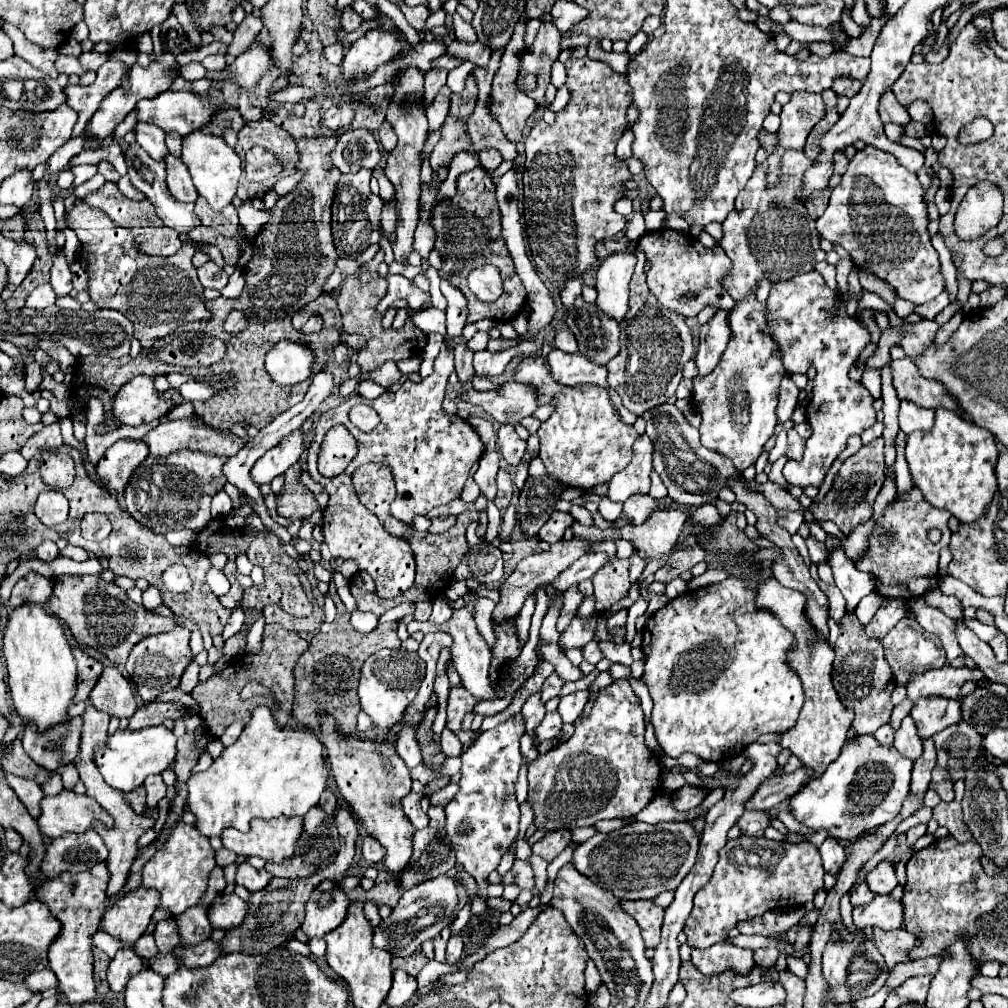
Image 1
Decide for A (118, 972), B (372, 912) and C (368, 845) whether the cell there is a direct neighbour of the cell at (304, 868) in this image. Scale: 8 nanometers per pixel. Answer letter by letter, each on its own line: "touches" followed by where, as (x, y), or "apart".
A: apart
B: apart
C: apart

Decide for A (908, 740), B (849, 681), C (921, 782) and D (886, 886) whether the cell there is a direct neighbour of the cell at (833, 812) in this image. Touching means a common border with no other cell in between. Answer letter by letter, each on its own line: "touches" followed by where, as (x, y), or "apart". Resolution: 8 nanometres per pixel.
A: touches (902, 753)
B: touches (866, 733)
C: touches (910, 777)
D: apart

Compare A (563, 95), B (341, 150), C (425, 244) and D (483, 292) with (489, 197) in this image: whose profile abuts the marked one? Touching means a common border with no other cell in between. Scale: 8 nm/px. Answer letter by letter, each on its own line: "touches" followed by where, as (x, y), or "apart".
A: apart
B: apart
C: touches (434, 233)
D: touches (468, 277)

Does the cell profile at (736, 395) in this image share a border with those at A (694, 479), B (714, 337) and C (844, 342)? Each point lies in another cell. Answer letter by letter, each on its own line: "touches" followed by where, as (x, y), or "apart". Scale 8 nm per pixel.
A: touches (717, 451)
B: touches (725, 348)
C: touches (773, 340)

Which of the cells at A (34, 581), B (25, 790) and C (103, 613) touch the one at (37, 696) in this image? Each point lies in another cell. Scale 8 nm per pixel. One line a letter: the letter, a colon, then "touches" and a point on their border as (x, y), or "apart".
A: touches (29, 602)
B: apart
C: touches (60, 621)

